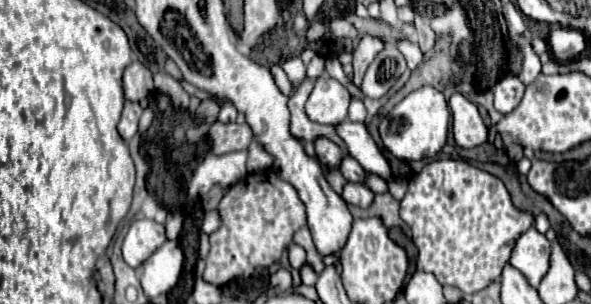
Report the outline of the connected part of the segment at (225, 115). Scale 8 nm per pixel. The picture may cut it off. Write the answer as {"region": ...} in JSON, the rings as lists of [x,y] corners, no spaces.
{"region":[[[226,101],[222,107],[220,107],[220,117],[218,117],[222,123],[234,123],[236,121],[236,107]]]}

